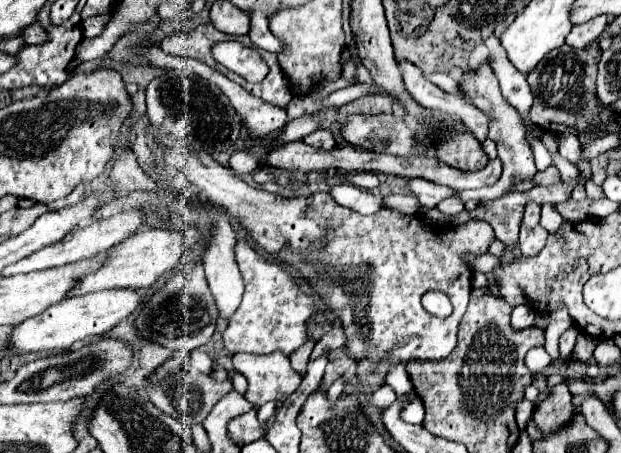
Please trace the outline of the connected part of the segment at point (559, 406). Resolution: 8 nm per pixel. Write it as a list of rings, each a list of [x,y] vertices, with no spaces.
[[[561,382],[553,388],[553,394],[535,408],[533,422],[539,428],[541,436],[559,432],[559,428],[563,428],[563,424],[569,424],[571,416],[575,416],[575,412],[577,412],[571,398],[573,396],[569,392],[567,382]]]

